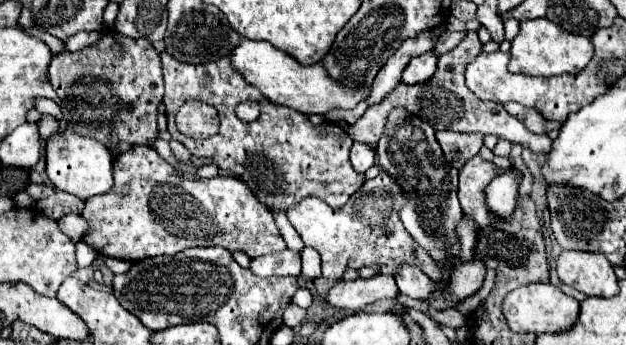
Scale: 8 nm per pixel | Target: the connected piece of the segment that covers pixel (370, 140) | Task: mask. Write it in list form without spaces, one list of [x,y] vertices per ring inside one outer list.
[[[469,30],[463,38],[463,42],[459,42],[459,46],[455,50],[451,50],[449,54],[439,56],[437,62],[437,70],[433,74],[433,78],[429,78],[427,82],[415,84],[415,86],[407,86],[407,84],[399,84],[395,86],[379,104],[369,106],[367,112],[357,120],[357,124],[353,126],[345,126],[345,132],[363,144],[369,146],[377,146],[383,128],[385,128],[385,120],[387,114],[393,108],[403,108],[407,112],[411,112],[413,116],[425,120],[435,128],[435,130],[455,130],[455,132],[481,132],[481,134],[497,134],[509,142],[517,142],[523,146],[529,146],[533,152],[543,152],[547,154],[551,150],[551,140],[541,134],[531,134],[517,118],[513,118],[511,114],[507,114],[507,110],[503,108],[503,104],[495,104],[495,102],[483,102],[479,98],[475,98],[475,94],[471,94],[471,90],[465,86],[465,68],[467,62],[471,62],[471,58],[475,58],[481,52],[481,42],[477,38],[477,32]]]

